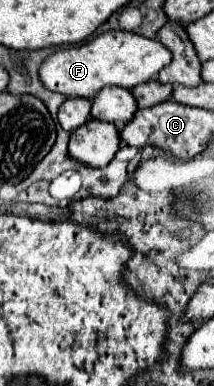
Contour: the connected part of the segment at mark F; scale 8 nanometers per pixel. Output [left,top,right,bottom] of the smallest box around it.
[40,29,172,99]

